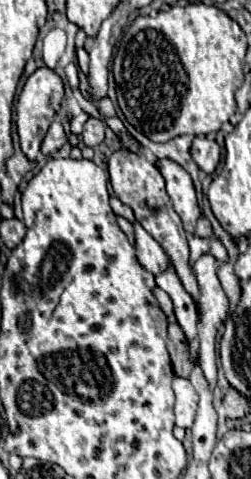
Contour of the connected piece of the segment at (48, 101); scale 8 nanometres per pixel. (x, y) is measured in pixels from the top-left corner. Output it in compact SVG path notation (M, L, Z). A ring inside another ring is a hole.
M39 67L37 71L33 71L25 85L23 85L23 91L17 99L17 131L19 131L19 137L21 137L21 149L23 153L33 161L39 153L39 147L41 147L41 141L51 125L51 121L55 117L56 110L53 107L59 107L62 99L64 97L64 84L49 67Z

